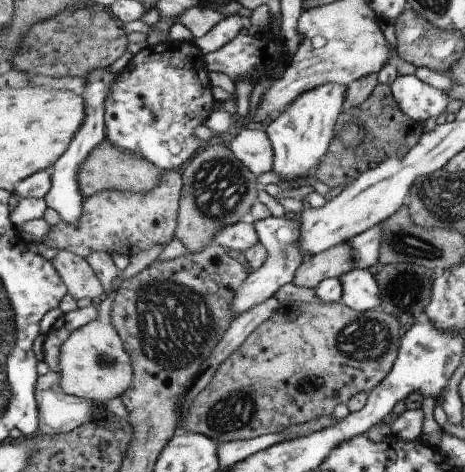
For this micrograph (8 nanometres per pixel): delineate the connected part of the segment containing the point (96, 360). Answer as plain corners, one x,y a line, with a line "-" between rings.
118,276
112,290
106,292
106,298
99,303
99,318
80,328
63,345
61,351
61,386
64,393
88,399
102,405
112,398
122,398
135,380
135,370
131,354
127,352
123,338
111,322
113,298
124,279

